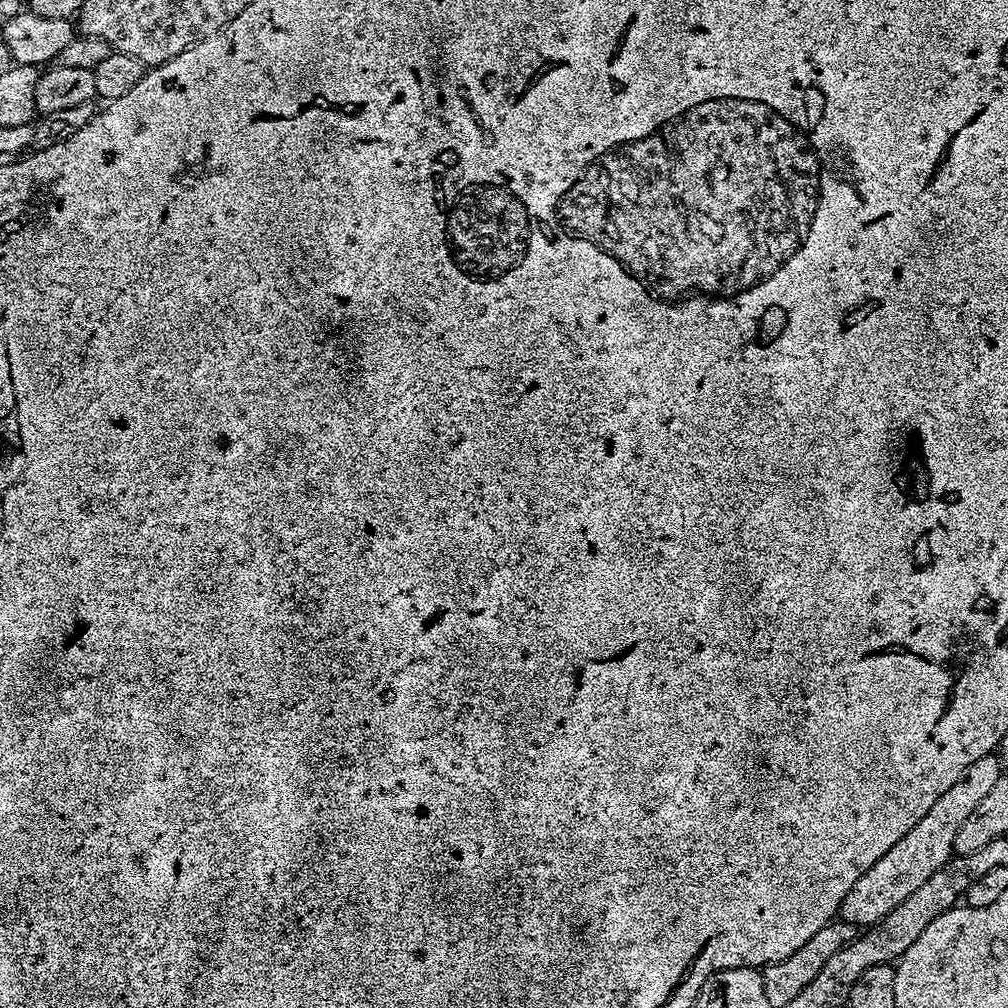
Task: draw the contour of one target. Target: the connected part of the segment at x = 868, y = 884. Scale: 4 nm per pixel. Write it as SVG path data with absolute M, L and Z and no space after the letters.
M996 754L983 756L978 758L978 762L966 766L962 778L958 778L958 782L954 782L954 786L950 786L950 790L946 790L946 794L942 794L942 798L938 798L930 810L926 810L918 826L914 826L914 830L905 834L895 846L890 846L890 850L886 850L886 854L882 854L882 858L878 858L878 862L874 862L874 866L870 866L870 870L866 870L866 874L854 882L854 886L850 886L850 894L842 898L839 919L853 926L876 924L886 918L886 914L890 914L898 902L910 898L910 894L914 894L914 890L918 890L918 886L922 886L930 874L941 871L947 865L944 863L953 859L952 843L954 834L958 834L958 826L970 818L970 810L974 810L974 806L978 806L978 802L990 794L994 782L998 782L1001 775L1000 757Z

